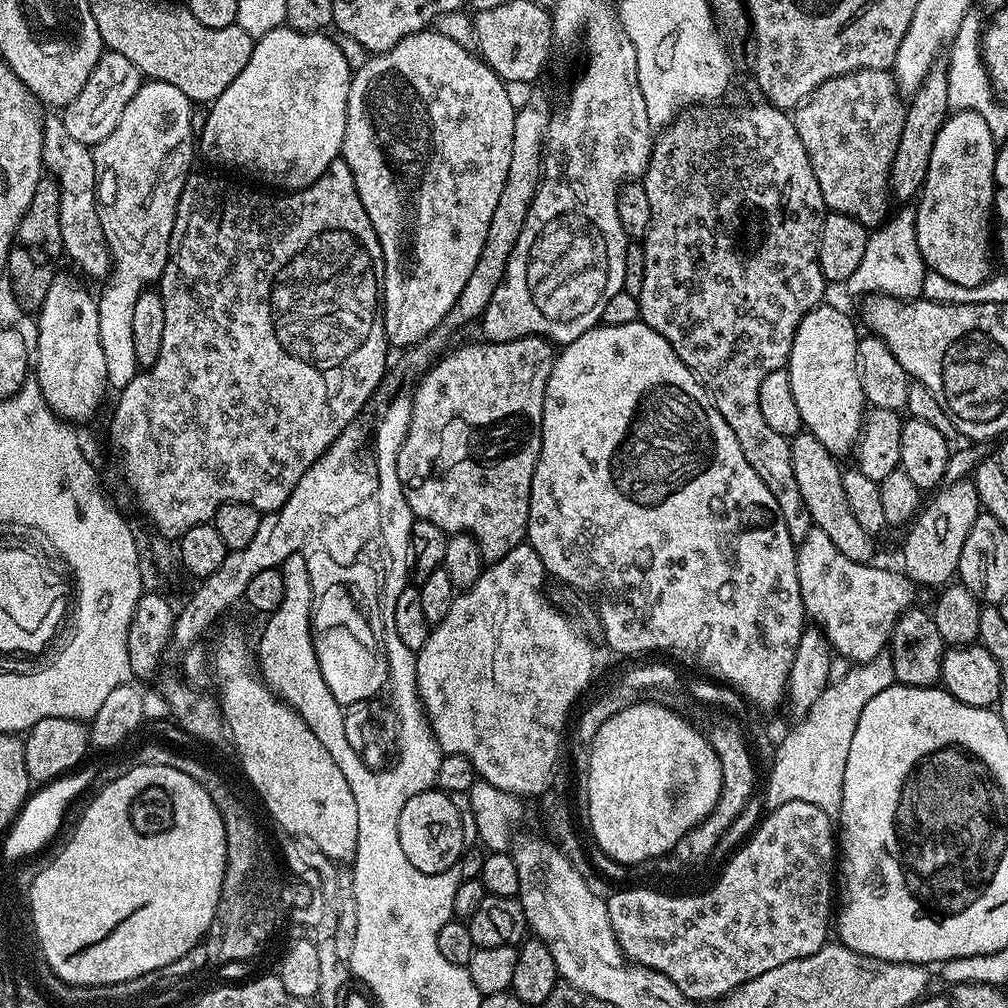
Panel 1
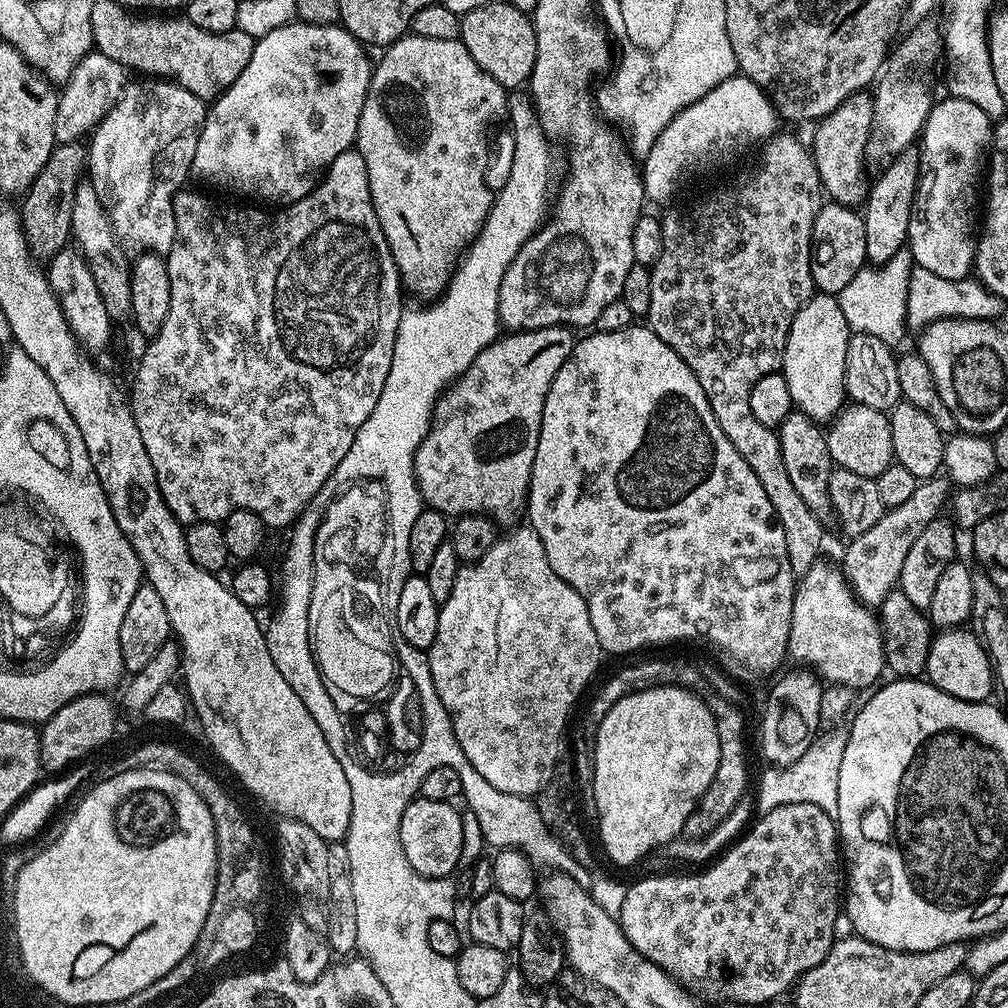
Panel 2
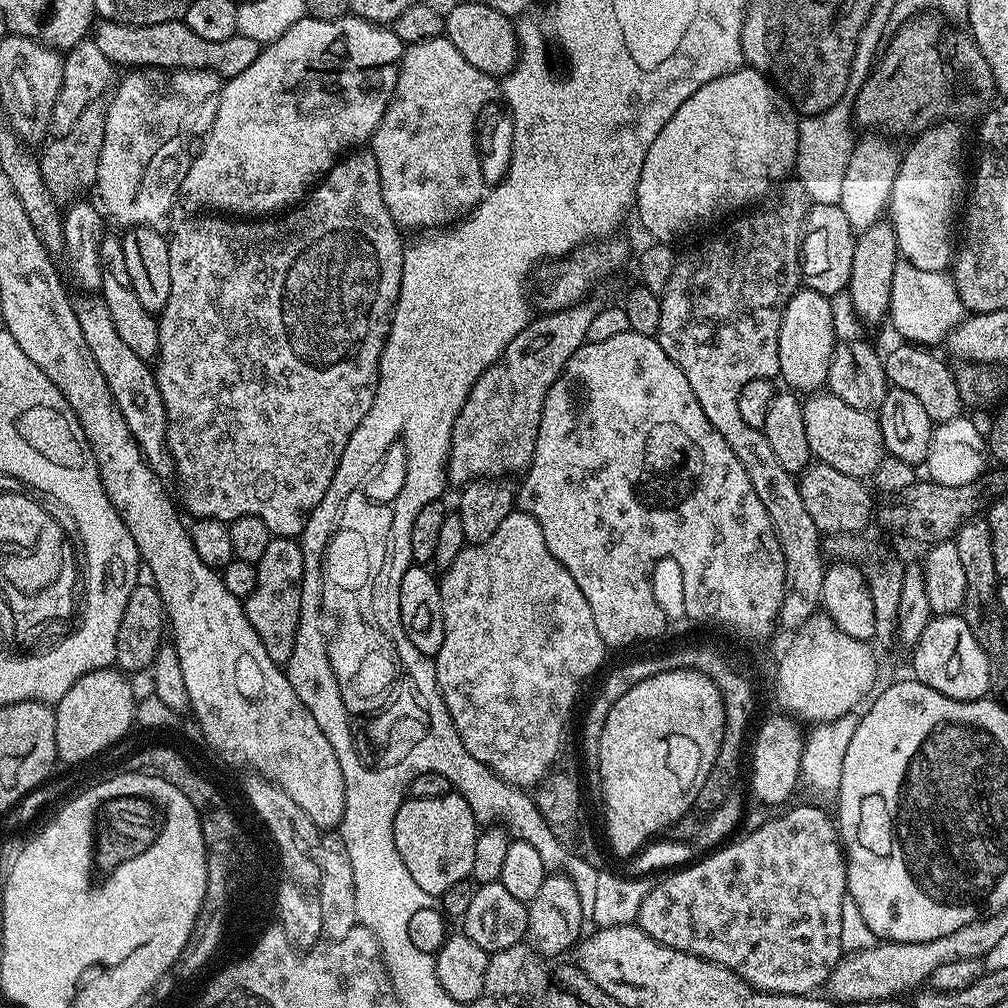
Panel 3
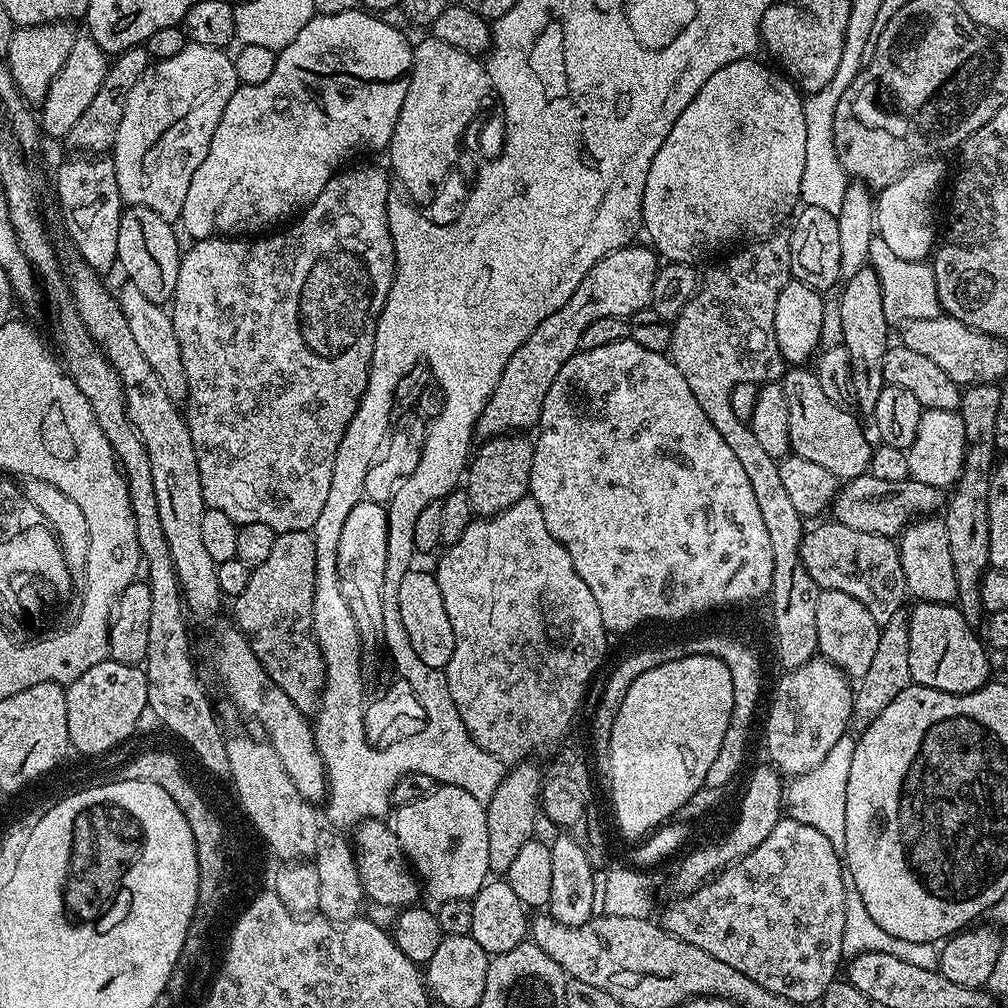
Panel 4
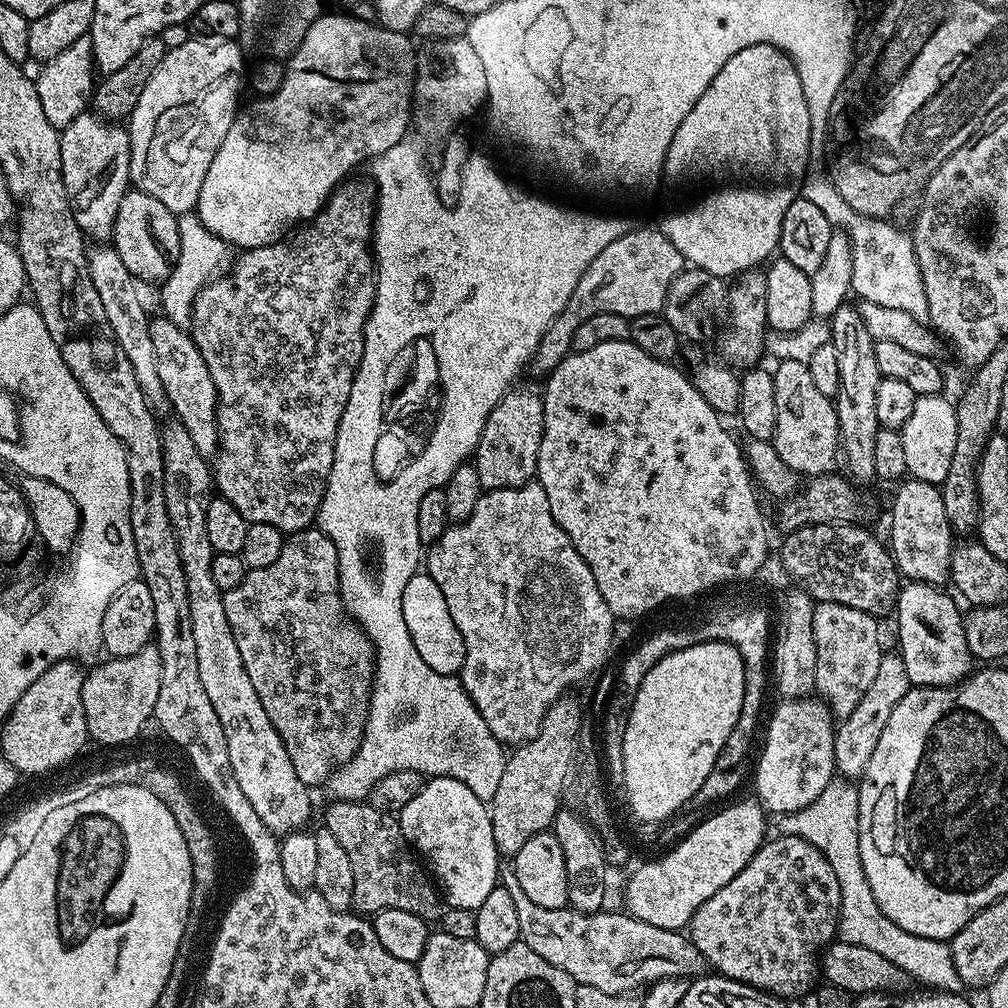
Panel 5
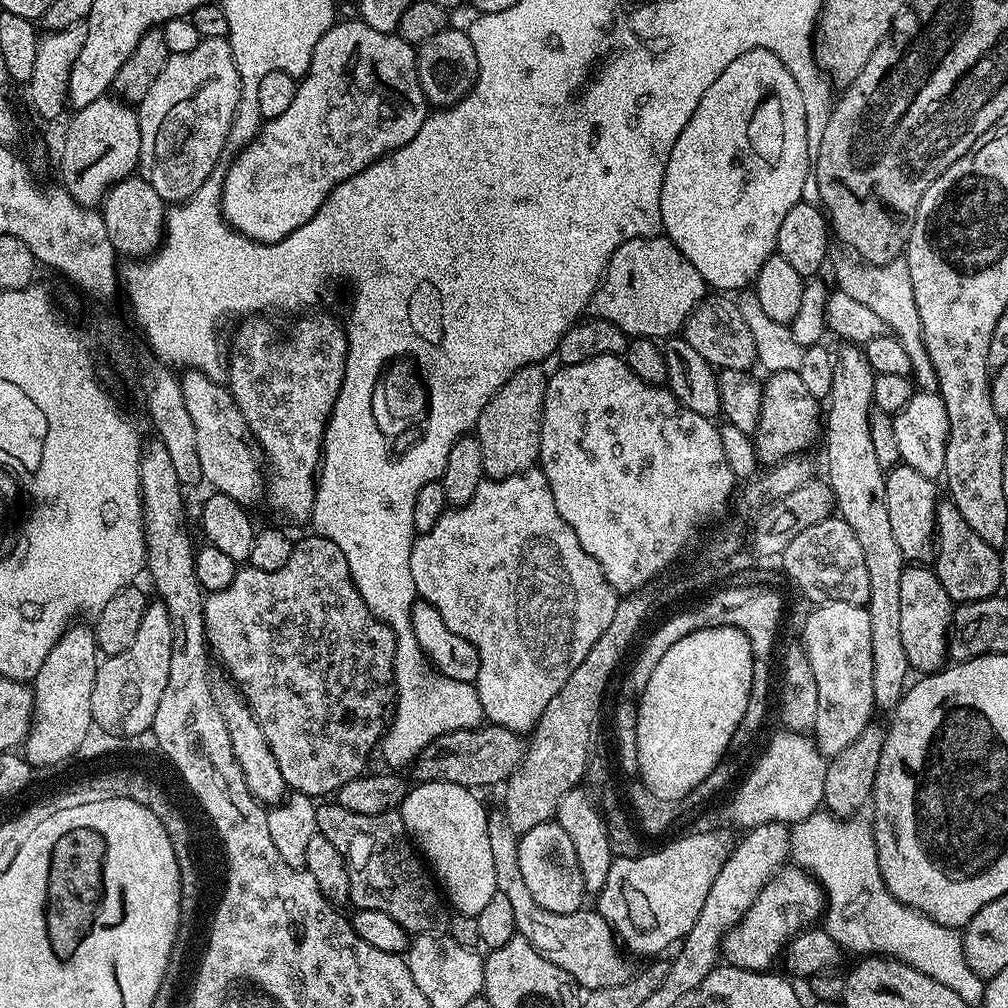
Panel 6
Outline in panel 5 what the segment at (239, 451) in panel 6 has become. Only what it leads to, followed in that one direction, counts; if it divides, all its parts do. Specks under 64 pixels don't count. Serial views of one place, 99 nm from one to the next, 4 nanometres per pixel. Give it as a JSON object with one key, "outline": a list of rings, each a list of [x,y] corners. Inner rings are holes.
{"outline":[[[167,318],[153,319],[148,325],[150,342],[154,344],[154,354],[158,358],[158,379],[168,399],[167,407],[176,411],[175,419],[186,426],[194,442],[194,450],[205,458],[216,455],[220,446],[218,422],[216,421],[216,391],[210,370],[206,370],[206,358],[198,350],[191,335],[181,325]]]}

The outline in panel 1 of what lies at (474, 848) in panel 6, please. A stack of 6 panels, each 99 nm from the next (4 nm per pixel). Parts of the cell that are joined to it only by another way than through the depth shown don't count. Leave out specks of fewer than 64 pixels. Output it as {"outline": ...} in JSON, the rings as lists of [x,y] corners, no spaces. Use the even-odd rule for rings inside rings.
{"outline":[[[429,790],[414,794],[414,798],[402,806],[402,814],[398,818],[398,842],[402,842],[406,858],[410,858],[410,862],[425,878],[439,877],[447,868],[455,869],[466,848],[464,824],[452,800],[455,799],[449,793]]]}

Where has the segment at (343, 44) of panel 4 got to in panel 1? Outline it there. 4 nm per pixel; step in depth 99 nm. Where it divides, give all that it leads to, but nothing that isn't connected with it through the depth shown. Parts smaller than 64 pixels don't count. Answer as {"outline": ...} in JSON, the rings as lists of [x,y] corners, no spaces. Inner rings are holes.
{"outline":[[[287,26],[270,30],[270,34],[259,37],[253,43],[250,62],[246,62],[242,74],[238,74],[238,78],[234,78],[234,82],[230,82],[230,86],[226,86],[226,90],[218,99],[211,101],[210,107],[207,109],[207,111],[209,110],[208,117],[204,120],[204,129],[201,132],[199,129],[198,132],[199,155],[201,152],[212,164],[225,164],[228,168],[245,168],[248,172],[256,172],[258,179],[273,184],[276,187],[273,189],[276,190],[299,190],[310,186],[315,180],[322,178],[324,171],[335,160],[341,159],[344,151],[346,102],[350,98],[353,71],[346,62],[346,54],[342,54],[342,50],[338,50],[335,39],[331,35],[319,32],[299,32]]]}

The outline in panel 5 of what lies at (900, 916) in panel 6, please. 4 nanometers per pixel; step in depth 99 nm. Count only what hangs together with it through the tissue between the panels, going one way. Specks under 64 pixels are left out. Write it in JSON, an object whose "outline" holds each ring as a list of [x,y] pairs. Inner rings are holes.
{"outline":[[[834,778],[806,806],[797,812],[790,812],[779,817],[779,831],[785,836],[797,836],[810,846],[822,850],[826,862],[834,869],[838,877],[840,891],[840,927],[839,939],[850,942],[854,946],[866,946],[866,950],[874,950],[882,954],[894,966],[901,968],[913,981],[921,980],[921,985],[932,990],[954,992],[965,991],[965,984],[958,978],[958,970],[954,970],[951,943],[934,938],[924,938],[918,934],[910,934],[902,930],[882,912],[874,894],[870,890],[870,882],[862,870],[862,858],[858,850],[858,794],[859,787],[844,778]]]}

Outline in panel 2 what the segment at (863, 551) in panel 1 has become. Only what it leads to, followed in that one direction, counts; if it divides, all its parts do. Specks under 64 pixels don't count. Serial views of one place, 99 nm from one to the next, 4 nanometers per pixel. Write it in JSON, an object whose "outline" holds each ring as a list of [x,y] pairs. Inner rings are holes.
{"outline":[[[793,410],[778,429],[782,446],[782,463],[786,466],[786,474],[790,474],[790,482],[794,490],[802,497],[802,502],[810,506],[810,510],[821,522],[833,519],[834,513],[830,502],[830,474],[833,470],[832,459],[828,453],[828,437],[825,429],[815,420],[799,410]]]}

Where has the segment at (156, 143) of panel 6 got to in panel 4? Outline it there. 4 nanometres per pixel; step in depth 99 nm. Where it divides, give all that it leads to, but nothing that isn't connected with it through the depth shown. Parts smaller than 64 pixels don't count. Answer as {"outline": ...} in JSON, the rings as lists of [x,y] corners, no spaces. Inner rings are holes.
{"outline":[[[188,42],[182,50],[178,50],[178,54],[149,63],[138,82],[134,82],[134,90],[130,90],[130,98],[126,98],[126,110],[122,110],[122,126],[118,126],[118,138],[110,149],[120,199],[125,205],[149,208],[166,221],[179,221],[182,206],[186,203],[186,193],[190,191],[190,180],[194,178],[194,170],[202,166],[202,158],[206,158],[210,150],[214,130],[218,130],[218,122],[226,110],[226,104],[240,84],[235,59],[231,55],[228,57],[228,54],[222,48]]]}

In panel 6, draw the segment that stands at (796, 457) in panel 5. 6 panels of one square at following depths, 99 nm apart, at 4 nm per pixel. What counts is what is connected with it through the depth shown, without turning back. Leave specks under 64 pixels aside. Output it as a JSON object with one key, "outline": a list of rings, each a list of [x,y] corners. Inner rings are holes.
{"outline":[[[799,371],[773,372],[763,381],[762,410],[754,433],[756,458],[761,465],[781,464],[786,458],[807,453],[812,443],[817,443],[822,432],[821,401],[806,390]]]}

